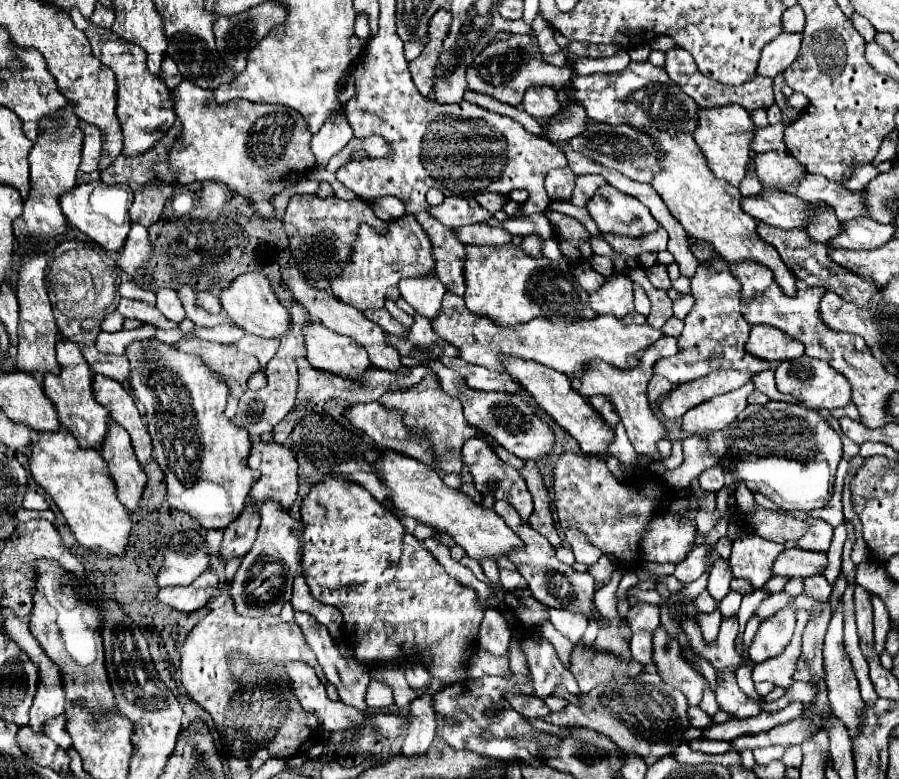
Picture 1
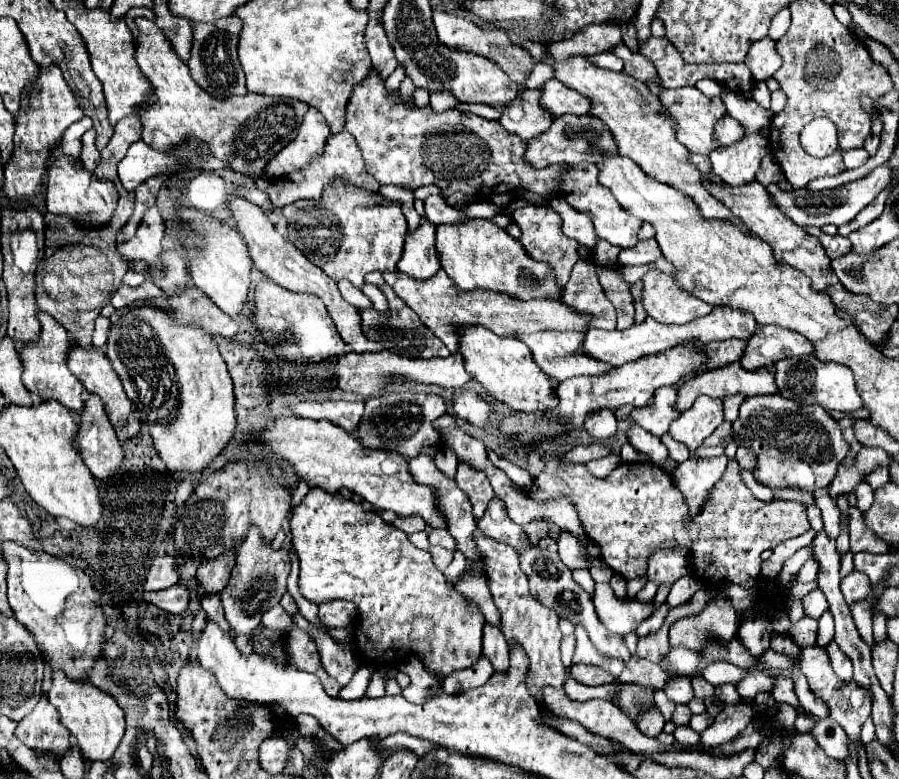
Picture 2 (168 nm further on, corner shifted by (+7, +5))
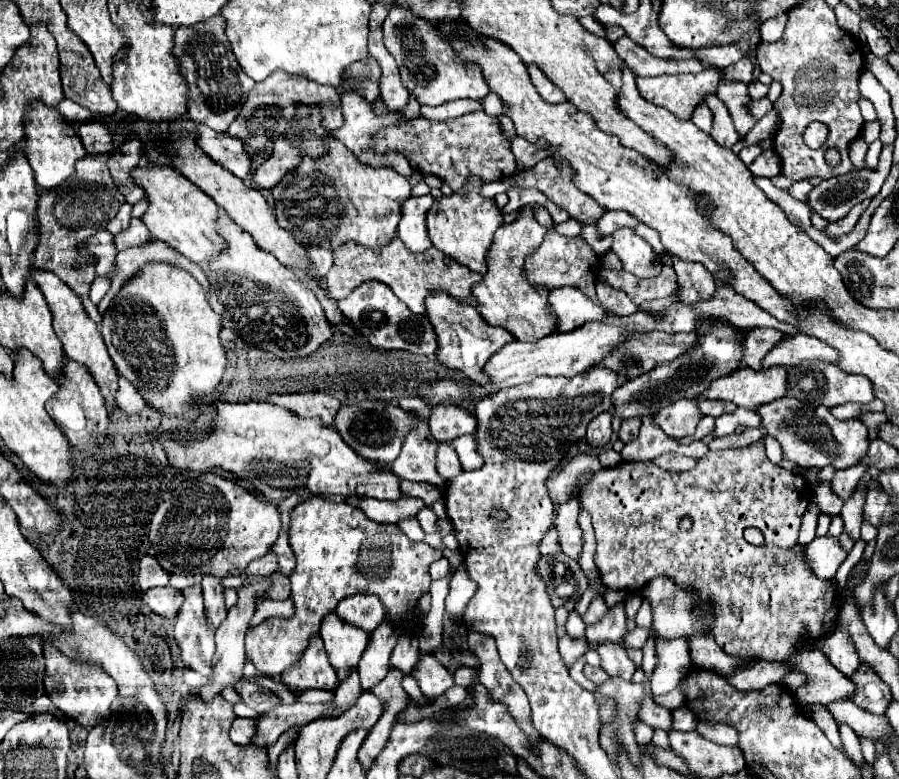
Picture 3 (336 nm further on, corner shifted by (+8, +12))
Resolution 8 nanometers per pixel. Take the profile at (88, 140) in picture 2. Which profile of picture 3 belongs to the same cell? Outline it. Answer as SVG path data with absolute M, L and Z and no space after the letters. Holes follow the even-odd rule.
M86 121L78 127L86 153L108 153L114 147L114 131L104 121Z

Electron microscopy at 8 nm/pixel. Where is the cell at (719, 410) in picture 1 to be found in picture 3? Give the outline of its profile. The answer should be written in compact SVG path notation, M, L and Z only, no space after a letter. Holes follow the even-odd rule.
M680 399L672 403L670 407L658 411L654 415L654 423L672 439L682 439L682 437L692 437L696 431L696 425L700 421L700 411L696 401L690 399Z

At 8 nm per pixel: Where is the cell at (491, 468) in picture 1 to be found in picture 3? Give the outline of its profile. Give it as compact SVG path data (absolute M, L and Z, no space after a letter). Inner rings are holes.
M436 405L430 413L428 425L430 425L434 439L444 443L448 439L474 433L476 417L460 405Z

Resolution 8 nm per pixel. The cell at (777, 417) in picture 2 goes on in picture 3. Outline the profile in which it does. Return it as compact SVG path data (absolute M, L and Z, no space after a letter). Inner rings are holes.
M782 397L774 403L768 403L756 411L762 417L762 431L774 439L784 449L784 459L796 461L802 469L810 467L826 467L832 465L836 469L848 469L860 463L866 455L870 439L868 429L860 421L840 421L826 407L810 407L800 403L794 397Z

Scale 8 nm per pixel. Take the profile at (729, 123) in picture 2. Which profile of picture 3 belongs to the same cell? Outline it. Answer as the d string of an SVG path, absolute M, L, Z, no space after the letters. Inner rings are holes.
M700 103L700 107L696 107L696 111L692 113L690 121L694 121L694 125L698 129L702 129L704 133L710 133L710 129L712 129L712 113L704 103Z

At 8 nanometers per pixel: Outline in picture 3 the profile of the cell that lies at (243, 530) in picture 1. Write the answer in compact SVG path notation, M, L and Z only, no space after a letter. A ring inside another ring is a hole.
M204 575L202 579L202 593L204 593L204 603L206 603L206 615L210 625L216 629L220 623L226 619L226 607L224 607L224 589L220 585L220 577Z

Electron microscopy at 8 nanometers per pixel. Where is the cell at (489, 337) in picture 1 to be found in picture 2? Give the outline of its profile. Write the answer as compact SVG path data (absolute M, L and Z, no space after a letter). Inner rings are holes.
M439 270L433 278L417 282L399 272L383 274L385 282L395 290L395 294L421 318L421 322L449 348L451 354L457 352L459 334L467 326L483 326L499 336L517 336L541 330L575 330L589 332L591 318L589 314L581 314L579 310L571 310L571 306L561 306L555 300L515 300L507 294L497 294L491 290L461 290L445 270Z

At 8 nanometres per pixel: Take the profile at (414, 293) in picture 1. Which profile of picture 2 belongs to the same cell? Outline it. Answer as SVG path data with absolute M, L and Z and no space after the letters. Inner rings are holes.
M421 220L419 228L407 234L403 258L397 262L397 270L401 270L401 274L409 274L409 278L417 280L433 278L433 274L437 274L441 264L435 256L433 234L435 224L429 220Z

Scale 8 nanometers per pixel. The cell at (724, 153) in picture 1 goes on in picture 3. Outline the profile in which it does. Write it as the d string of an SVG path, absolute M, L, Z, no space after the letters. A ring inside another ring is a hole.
M704 69L696 75L658 75L636 77L640 95L654 105L668 109L680 119L690 119L694 107L704 101L706 93L716 93L718 69Z

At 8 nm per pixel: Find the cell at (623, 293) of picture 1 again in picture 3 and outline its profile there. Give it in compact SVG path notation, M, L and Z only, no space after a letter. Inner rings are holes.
M560 287L548 293L548 309L556 315L556 327L560 333L574 331L582 323L604 319L604 309L590 301L576 287Z

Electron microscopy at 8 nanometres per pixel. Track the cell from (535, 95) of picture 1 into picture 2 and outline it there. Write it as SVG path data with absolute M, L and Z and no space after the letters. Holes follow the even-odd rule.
M433 10L433 24L435 24L437 36L439 36L439 40L443 44L457 46L461 50L477 52L477 54L487 56L489 60L499 64L509 74L509 78L519 86L519 94L525 92L525 82L527 82L527 78L529 78L529 74L531 74L533 66L535 66L535 60L533 60L533 56L527 50L523 50L519 46L513 46L505 32L485 32L485 30L477 28L473 20L467 20L461 14L455 16L455 14L449 14L449 12L439 12L439 10Z

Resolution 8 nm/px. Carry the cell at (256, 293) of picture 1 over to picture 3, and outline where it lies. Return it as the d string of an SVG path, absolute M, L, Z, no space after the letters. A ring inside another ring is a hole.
M136 167L132 169L132 181L144 189L148 199L148 209L142 215L142 223L148 227L150 235L168 243L196 265L206 267L208 261L224 249L224 239L216 231L216 219L220 209L208 195L196 187L190 179L186 179L174 167Z

